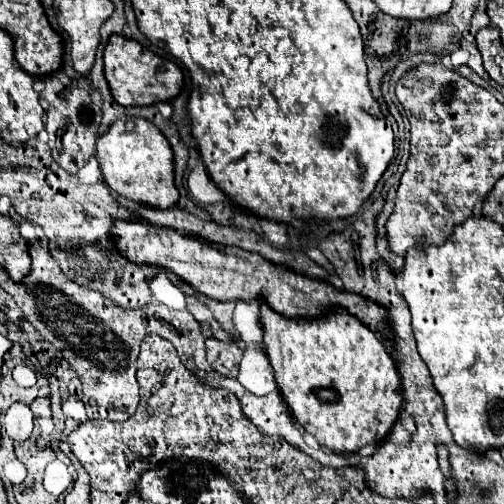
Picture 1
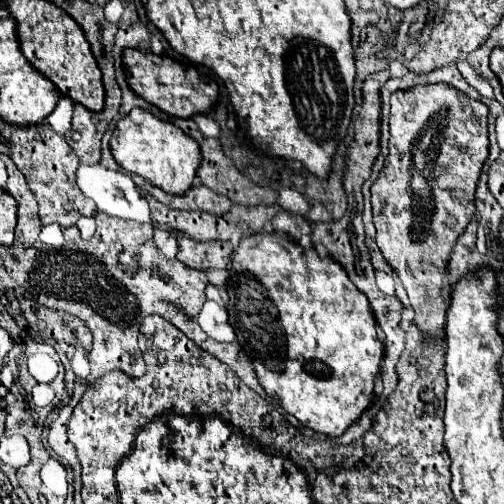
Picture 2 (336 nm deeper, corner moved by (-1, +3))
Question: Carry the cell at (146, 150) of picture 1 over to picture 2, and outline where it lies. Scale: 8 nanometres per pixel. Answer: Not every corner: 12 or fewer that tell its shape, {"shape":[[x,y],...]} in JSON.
{"shape":[[140,107],[116,123],[122,169],[172,195],[202,163],[190,135]]}

